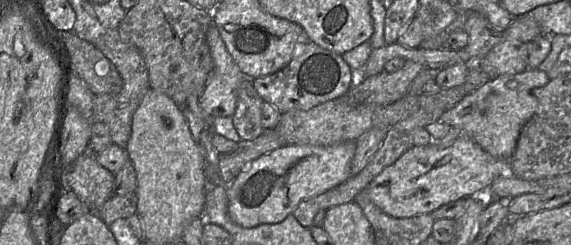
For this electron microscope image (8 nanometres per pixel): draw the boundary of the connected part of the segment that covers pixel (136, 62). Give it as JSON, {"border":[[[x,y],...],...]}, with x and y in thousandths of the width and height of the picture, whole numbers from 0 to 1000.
{"border":[[[207,114],[187,122],[163,184],[200,261],[215,327],[214,363],[201,392],[193,392],[180,465],[170,465],[170,494],[173,486],[189,514],[198,588],[219,604],[229,551],[233,469],[263,367],[256,257],[245,204],[226,163],[212,155]]]}

